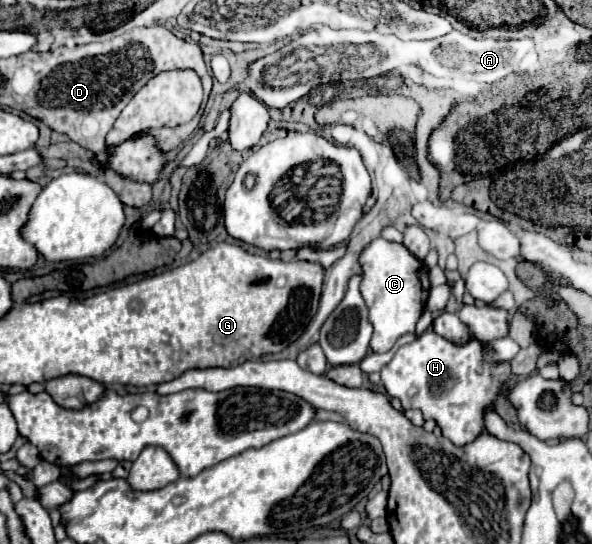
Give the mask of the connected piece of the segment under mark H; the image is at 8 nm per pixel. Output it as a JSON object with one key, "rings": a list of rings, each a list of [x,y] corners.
{"rings":[[[425,331],[423,335],[415,337],[413,343],[407,343],[399,347],[395,357],[381,369],[381,381],[389,397],[395,397],[401,401],[403,409],[419,409],[427,419],[433,419],[437,427],[443,431],[443,435],[453,441],[453,445],[467,445],[473,441],[473,437],[479,437],[485,433],[485,409],[495,409],[499,393],[507,391],[507,383],[511,379],[511,363],[509,365],[483,365],[483,371],[477,371],[477,365],[481,365],[481,357],[485,357],[485,345],[477,341],[477,337],[469,335],[467,343],[455,343],[449,341],[435,331]]]}

